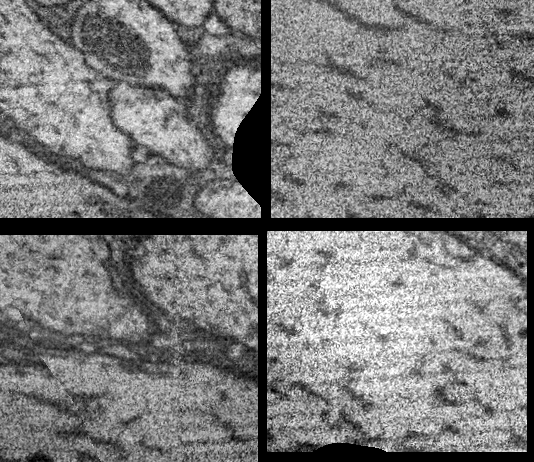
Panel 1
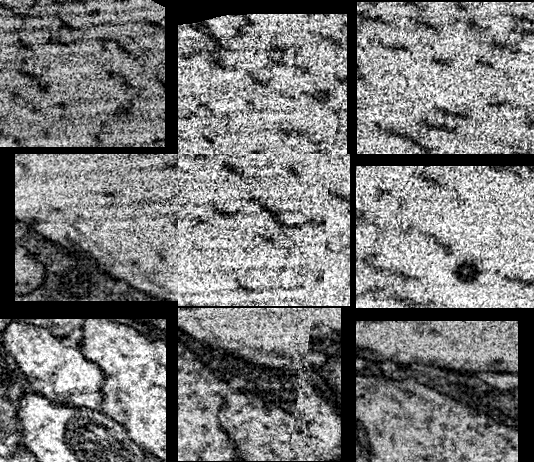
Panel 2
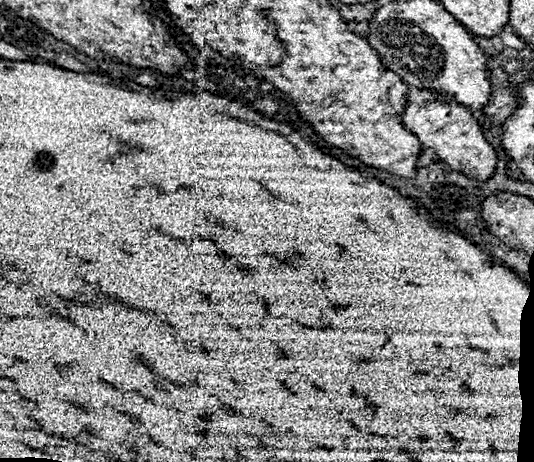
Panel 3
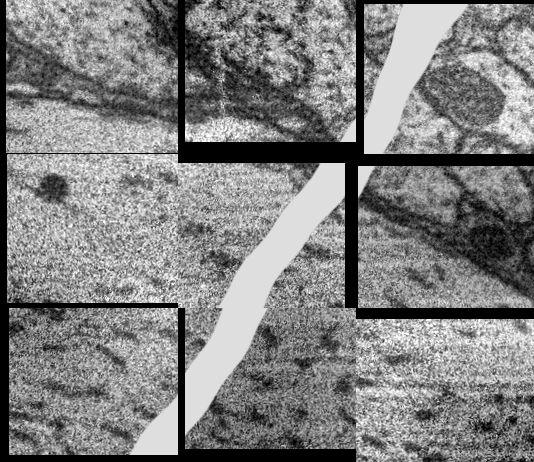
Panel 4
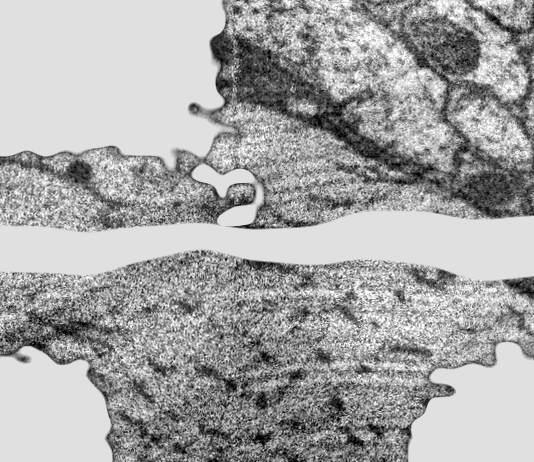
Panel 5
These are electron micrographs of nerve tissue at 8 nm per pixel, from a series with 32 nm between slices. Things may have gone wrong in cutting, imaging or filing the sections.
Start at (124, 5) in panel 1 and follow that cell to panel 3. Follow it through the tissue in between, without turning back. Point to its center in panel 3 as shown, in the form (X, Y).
(420, 40)

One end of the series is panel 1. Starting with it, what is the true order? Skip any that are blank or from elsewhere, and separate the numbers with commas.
1, 2, 3, 4, 5

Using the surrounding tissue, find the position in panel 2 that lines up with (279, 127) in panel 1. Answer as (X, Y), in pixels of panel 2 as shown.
(508, 120)

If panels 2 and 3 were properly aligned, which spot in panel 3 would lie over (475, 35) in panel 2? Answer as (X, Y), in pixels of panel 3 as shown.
(18, 386)

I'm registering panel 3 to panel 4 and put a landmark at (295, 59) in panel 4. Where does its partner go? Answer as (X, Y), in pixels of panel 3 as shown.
(270, 40)

